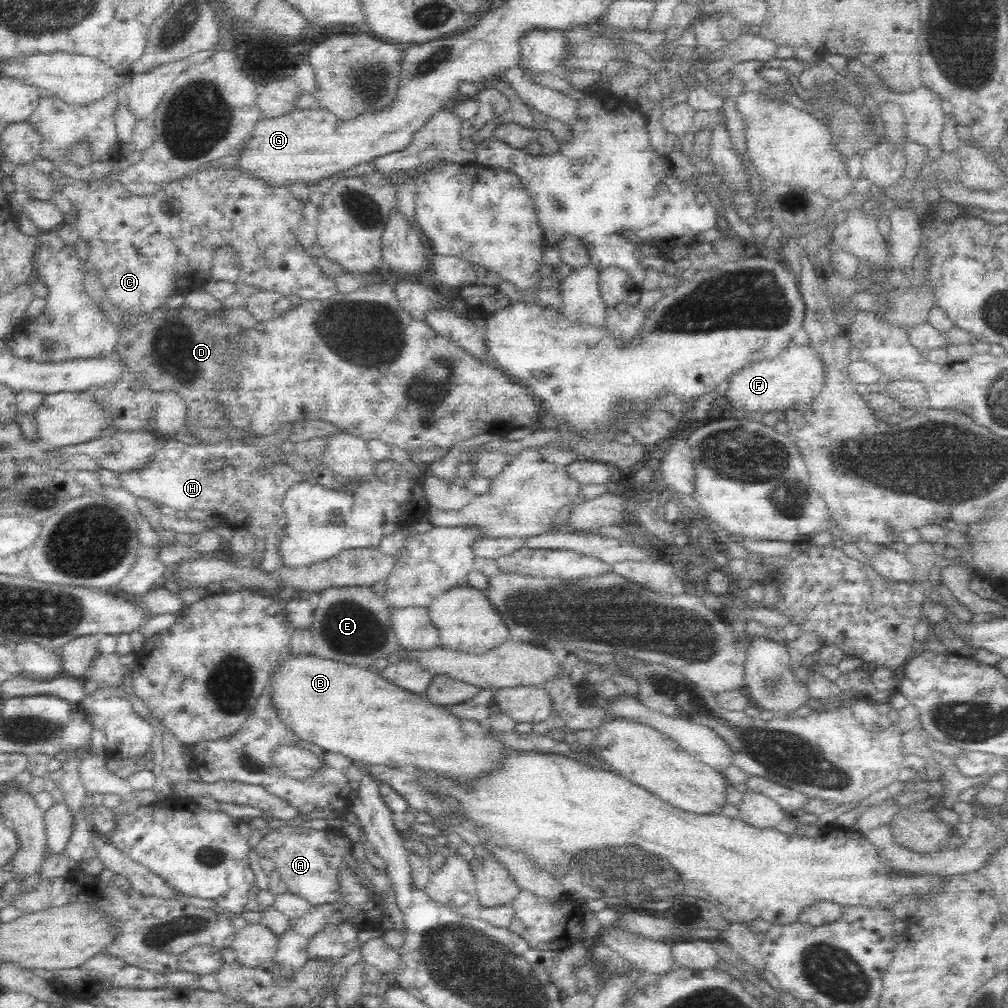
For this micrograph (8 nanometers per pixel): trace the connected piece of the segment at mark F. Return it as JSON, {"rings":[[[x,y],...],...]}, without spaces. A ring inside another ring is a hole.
{"rings":[[[788,346],[778,360],[760,361],[746,365],[722,387],[720,403],[733,411],[778,413],[778,410],[792,410],[812,402],[824,382],[824,364],[810,346]],[[728,400],[728,402],[722,402]]]}

